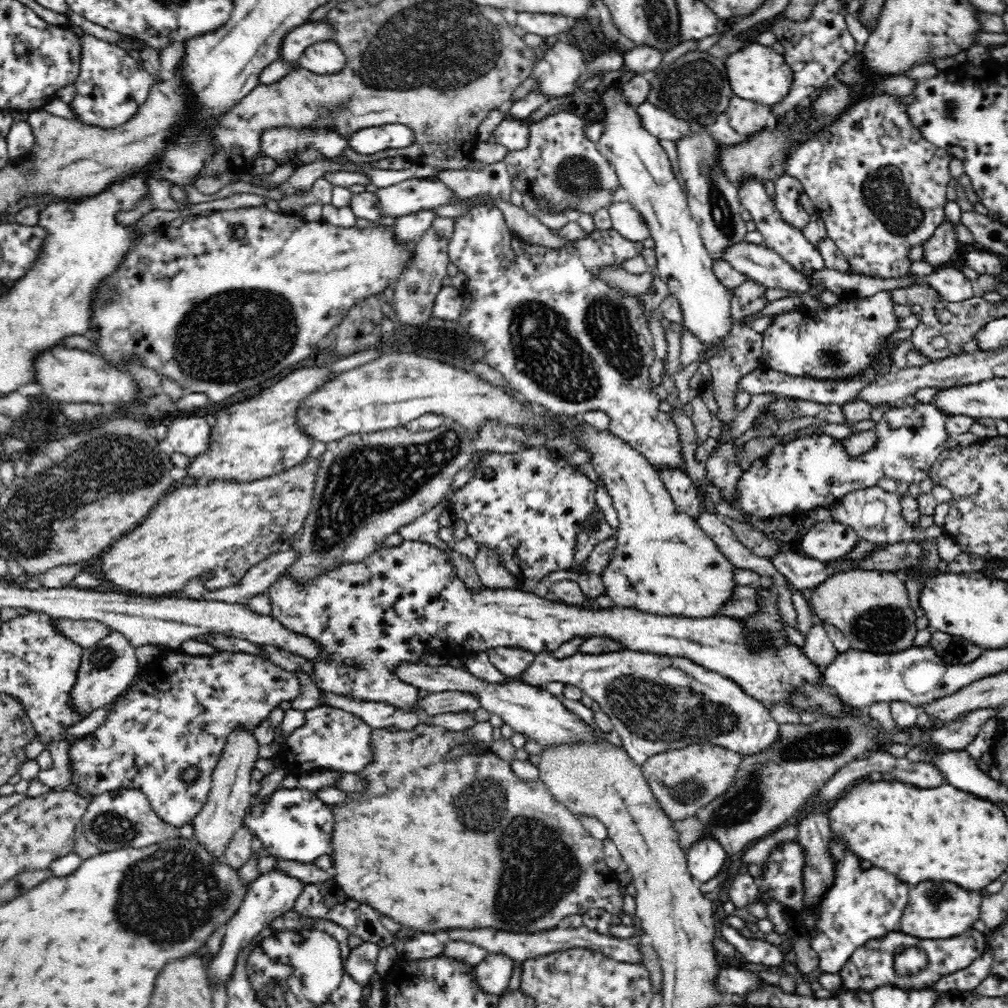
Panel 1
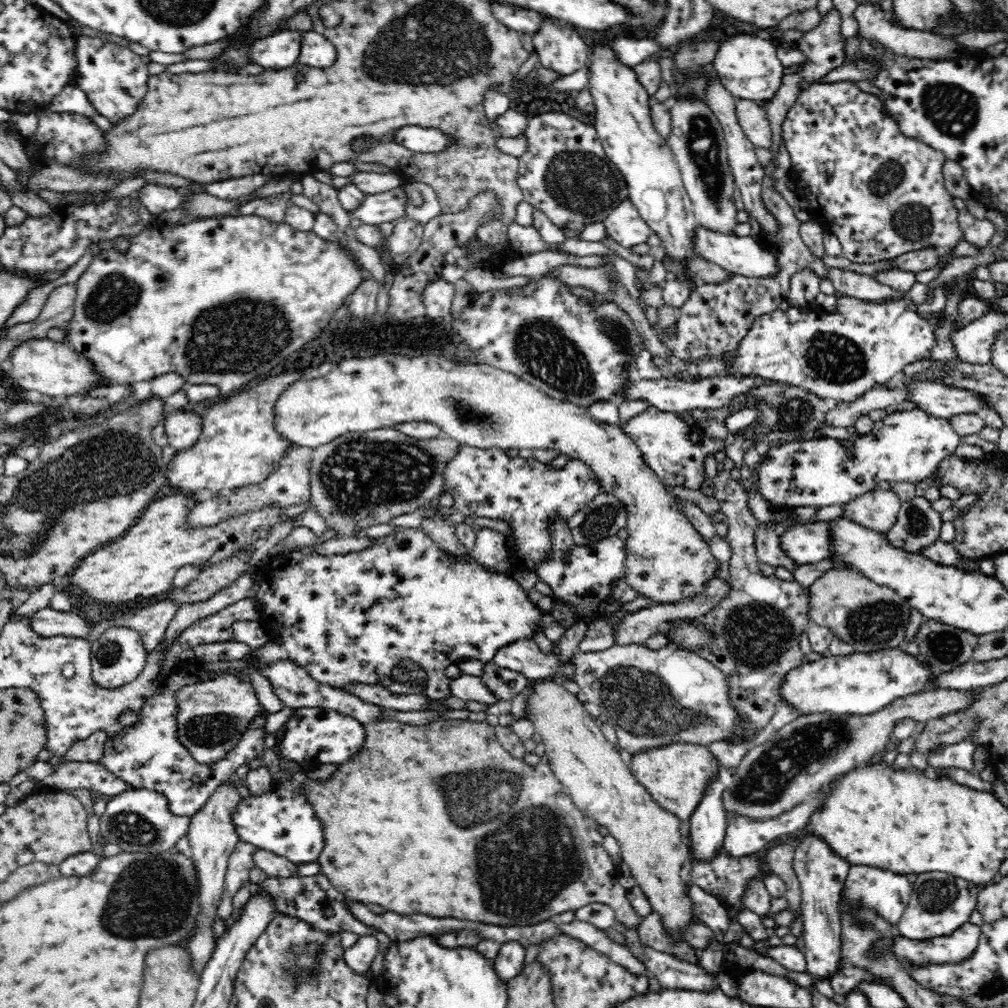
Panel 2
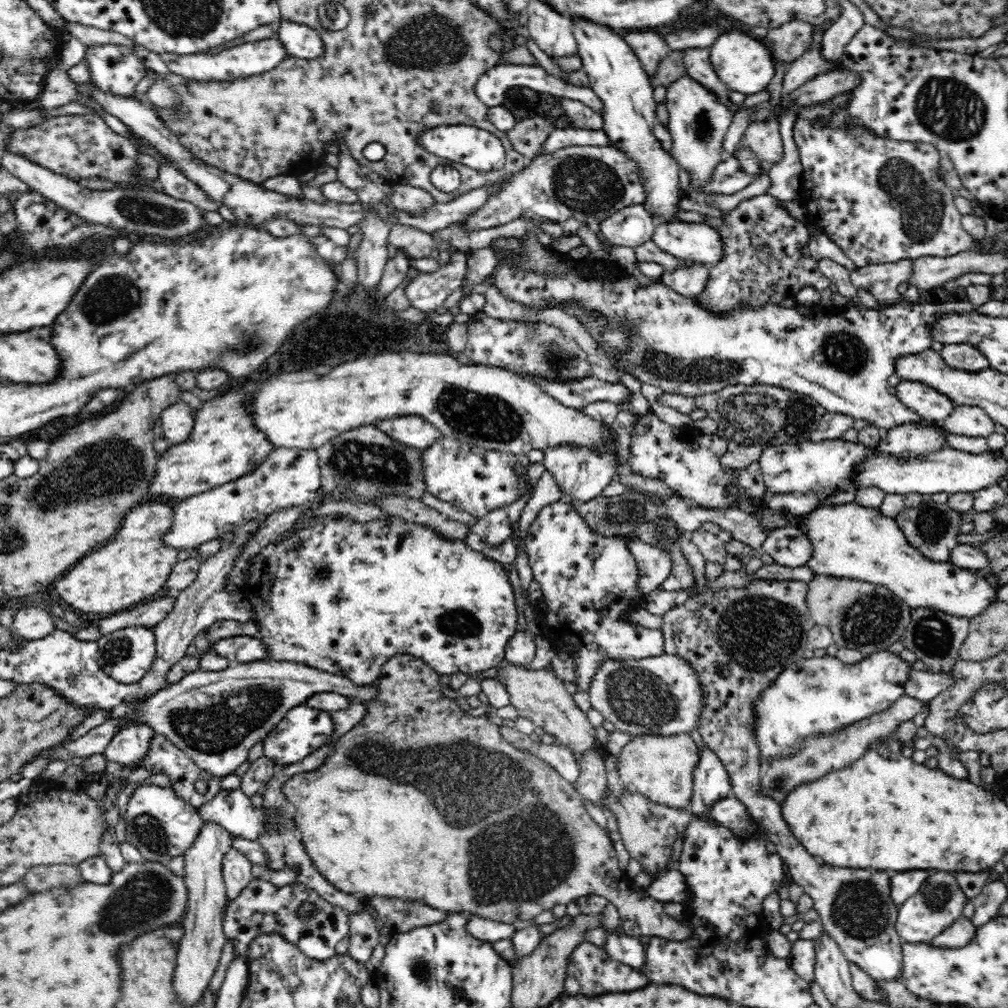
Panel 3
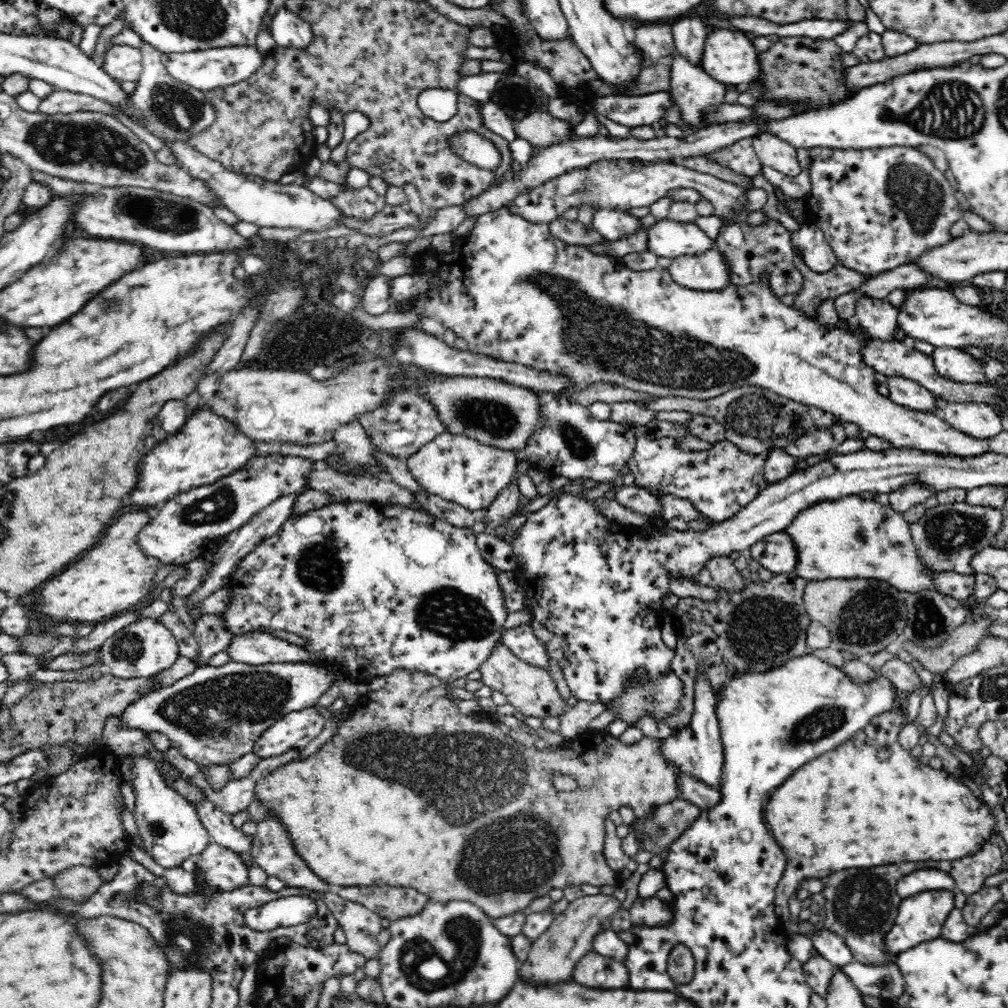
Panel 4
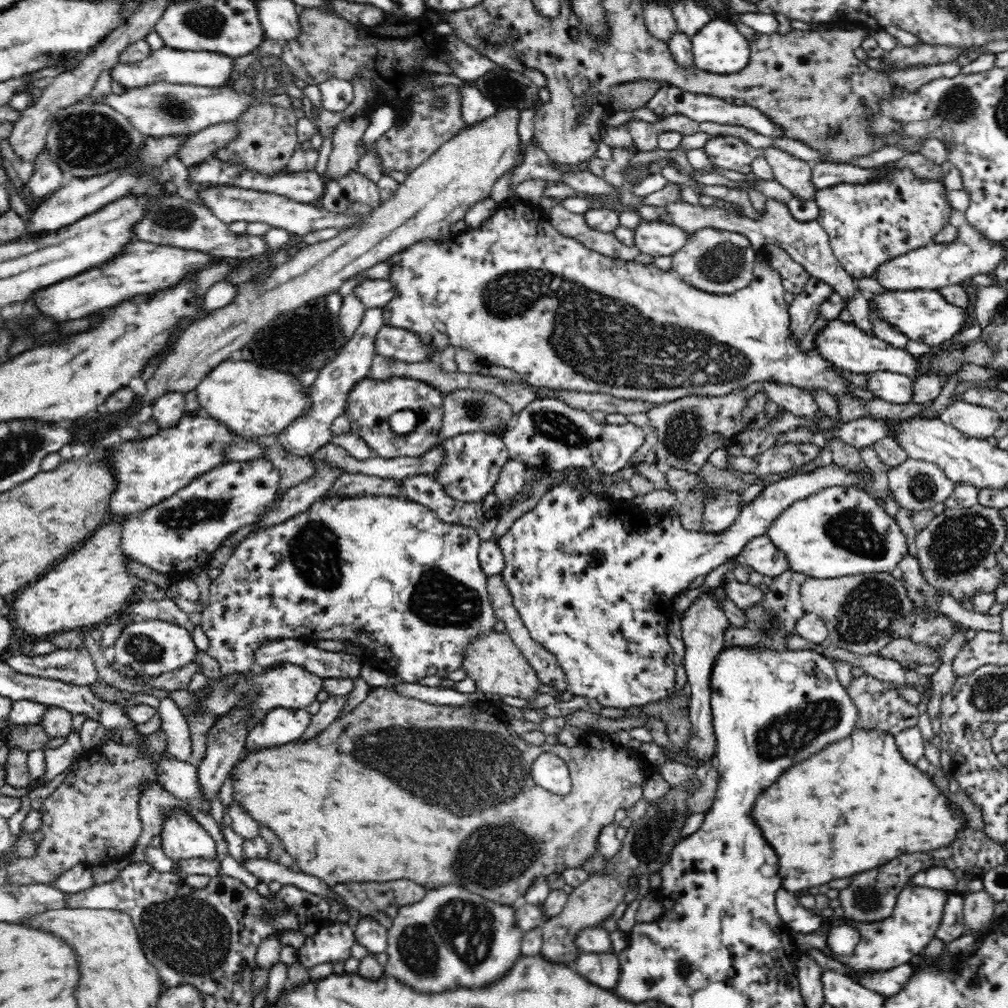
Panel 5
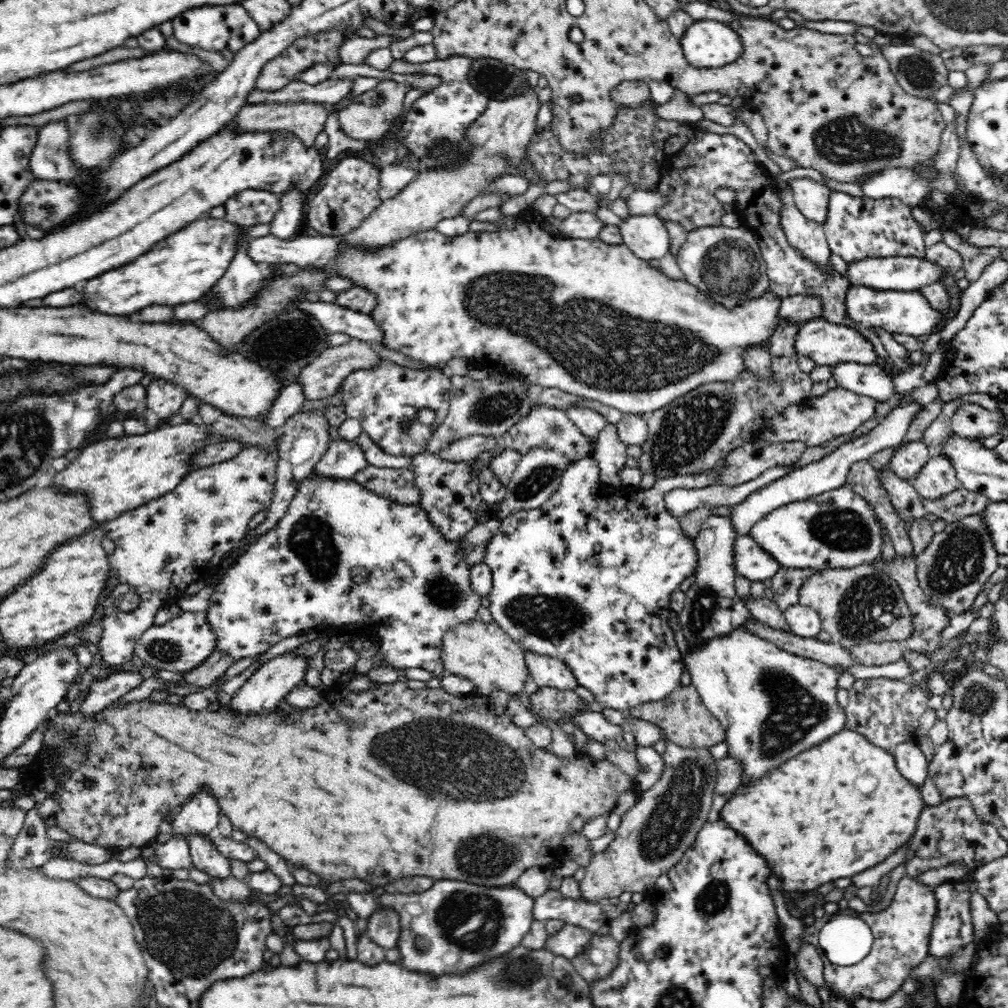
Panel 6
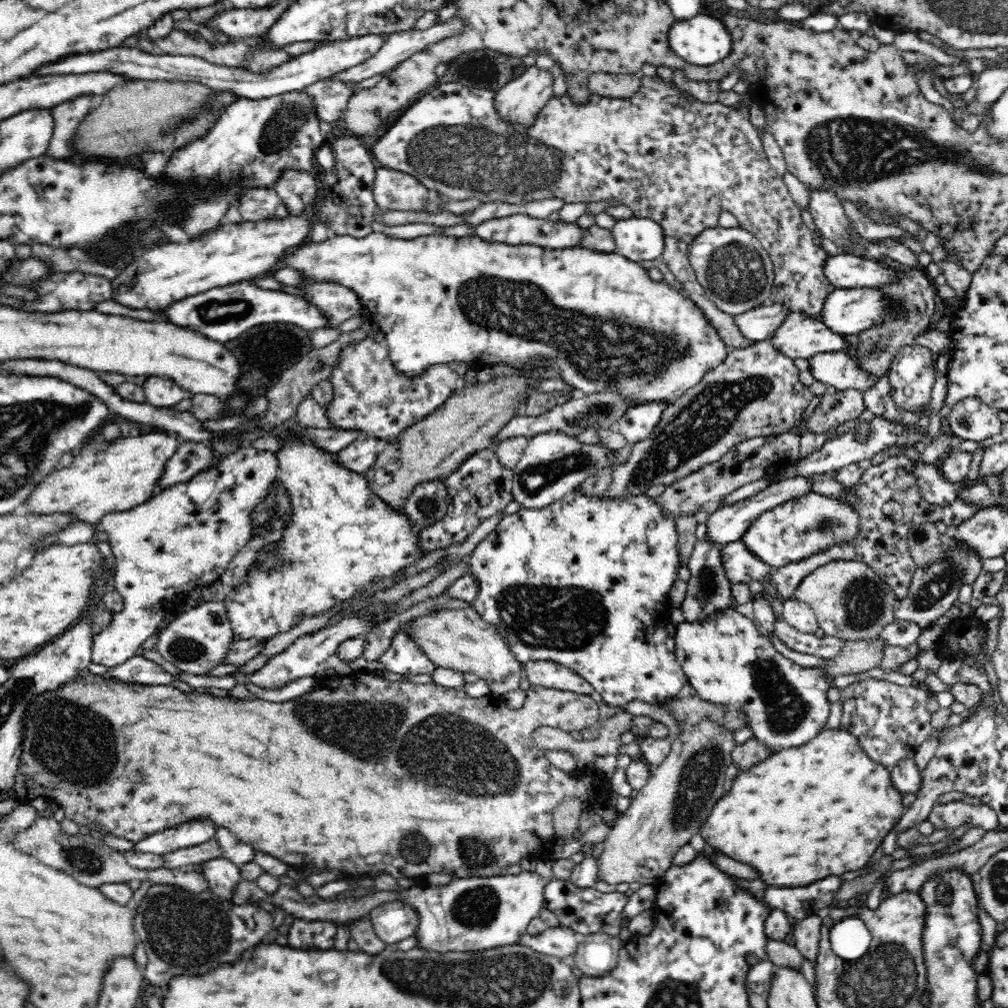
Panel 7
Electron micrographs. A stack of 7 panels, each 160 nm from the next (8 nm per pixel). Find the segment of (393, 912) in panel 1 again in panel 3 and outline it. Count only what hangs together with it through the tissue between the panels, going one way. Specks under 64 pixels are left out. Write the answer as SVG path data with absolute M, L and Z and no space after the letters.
M395 655L382 666L379 684L380 694L378 694L378 700L367 704L368 714L366 714L366 716L364 716L364 718L356 724L356 726L353 726L346 734L343 734L337 741L332 742L333 750L329 753L329 757L326 758L326 762L314 771L291 776L283 786L283 793L286 795L287 801L296 808L296 811L293 814L293 820L295 820L295 824L297 824L298 833L302 837L304 848L310 855L313 865L331 885L334 885L342 892L346 892L346 894L358 896L360 900L372 898L372 896L381 896L381 898L382 896L386 896L386 898L400 898L400 900L418 900L418 902L424 902L424 904L432 906L432 908L436 908L436 910L444 910L444 912L472 912L472 914L476 914L476 916L508 924L513 924L514 922L521 920L532 922L533 918L536 918L538 914L545 910L552 910L556 905L568 905L570 902L574 902L574 900L578 900L578 898L582 898L584 895L600 895L616 907L621 922L620 926L622 926L625 934L628 936L662 937L670 941L680 942L687 939L693 933L691 924L689 924L688 920L683 916L677 919L669 917L664 913L663 904L658 900L651 898L650 895L644 897L642 893L637 893L635 890L632 890L630 878L622 872L618 865L618 858L616 857L616 851L614 851L614 844L609 839L609 833L588 815L588 812L586 812L580 801L580 797L578 797L578 791L575 791L573 784L558 775L554 769L546 764L546 762L542 762L533 751L528 752L516 749L513 744L504 739L502 734L500 734L498 731L499 726L486 720L485 715L482 715L481 717L470 716L458 707L455 700L443 698L441 694L442 686L440 684L440 674L436 673L429 665L426 665L426 662L411 655Z

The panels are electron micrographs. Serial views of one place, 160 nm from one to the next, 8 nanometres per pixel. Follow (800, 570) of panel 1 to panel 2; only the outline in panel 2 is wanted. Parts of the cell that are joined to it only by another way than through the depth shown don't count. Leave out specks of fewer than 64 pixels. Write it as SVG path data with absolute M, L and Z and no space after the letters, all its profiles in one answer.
M759 525L755 532L755 549L759 563L770 564L775 568L785 568L792 574L799 565L787 556L781 547L778 533L764 525Z

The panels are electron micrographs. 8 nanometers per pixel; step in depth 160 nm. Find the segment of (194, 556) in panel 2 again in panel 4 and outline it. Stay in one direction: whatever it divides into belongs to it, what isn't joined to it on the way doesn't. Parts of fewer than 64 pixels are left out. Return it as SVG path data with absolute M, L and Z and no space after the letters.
M141 508L136 512L128 512L124 516L120 516L102 536L102 540L96 544L96 548L88 550L80 562L76 562L74 566L70 566L68 570L64 570L60 576L54 576L48 584L44 584L41 591L41 608L44 616L52 618L54 623L70 623L77 625L96 624L108 621L111 618L126 612L128 608L136 606L142 598L148 596L150 588L154 582L156 571L162 565L157 558L147 556L140 548L138 535L140 531L149 525L153 519L152 514Z

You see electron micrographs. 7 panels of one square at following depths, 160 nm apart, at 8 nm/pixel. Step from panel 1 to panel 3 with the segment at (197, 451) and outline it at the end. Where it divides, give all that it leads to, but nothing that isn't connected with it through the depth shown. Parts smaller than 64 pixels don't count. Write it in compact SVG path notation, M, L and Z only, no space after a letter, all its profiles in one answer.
M180 400L162 411L159 421L165 438L171 444L180 444L190 436L195 424L195 413L195 409Z

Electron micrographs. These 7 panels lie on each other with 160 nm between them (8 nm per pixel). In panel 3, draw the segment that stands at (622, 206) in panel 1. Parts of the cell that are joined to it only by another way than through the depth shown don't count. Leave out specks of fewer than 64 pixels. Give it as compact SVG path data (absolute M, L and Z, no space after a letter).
M636 204L614 212L612 216L606 218L603 222L600 222L598 227L601 230L601 233L612 244L635 249L646 241L652 241L657 223L651 218L651 215L647 212L647 209L643 204Z

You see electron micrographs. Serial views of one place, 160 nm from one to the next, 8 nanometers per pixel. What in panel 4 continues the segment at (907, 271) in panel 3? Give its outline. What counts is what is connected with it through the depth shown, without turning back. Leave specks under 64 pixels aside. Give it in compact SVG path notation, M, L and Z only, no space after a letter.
M840 263L824 273L814 272L805 264L800 265L799 271L804 274L804 288L796 296L793 307L814 317L820 302L856 291L872 278Z

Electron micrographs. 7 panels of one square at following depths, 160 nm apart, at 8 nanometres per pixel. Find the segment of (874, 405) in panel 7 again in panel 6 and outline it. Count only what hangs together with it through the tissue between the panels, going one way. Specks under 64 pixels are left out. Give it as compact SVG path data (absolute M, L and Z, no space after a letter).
M650 100L639 107L618 106L613 123L605 134L602 154L590 154L586 158L565 154L548 126L541 135L533 135L528 158L544 181L550 183L553 180L565 180L578 189L589 186L590 192L594 192L591 186L593 177L599 174L608 176L612 172L628 173L630 183L638 185L641 190L666 195L670 204L664 206L657 216L663 221L674 220L680 223L688 233L702 226L721 226L724 213L714 193L718 186L734 188L734 214L740 219L741 225L757 238L766 263L770 291L782 299L791 295L819 297L823 301L822 318L859 331L872 341L874 351L882 358L884 366L887 369L892 366L880 339L868 327L848 316L845 302L851 285L847 278L838 271L822 271L816 263L804 258L800 251L788 245L788 239L781 228L779 211L782 204L775 194L778 186L774 178L769 176L770 167L758 152L732 134L706 133L699 123L660 119L652 112L653 103Z

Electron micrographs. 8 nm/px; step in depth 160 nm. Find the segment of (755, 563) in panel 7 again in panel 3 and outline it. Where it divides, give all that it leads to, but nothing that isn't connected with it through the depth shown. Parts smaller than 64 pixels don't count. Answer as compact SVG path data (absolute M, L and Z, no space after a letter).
M798 525L771 529L761 551L772 556L782 566L804 566L813 557L813 544Z

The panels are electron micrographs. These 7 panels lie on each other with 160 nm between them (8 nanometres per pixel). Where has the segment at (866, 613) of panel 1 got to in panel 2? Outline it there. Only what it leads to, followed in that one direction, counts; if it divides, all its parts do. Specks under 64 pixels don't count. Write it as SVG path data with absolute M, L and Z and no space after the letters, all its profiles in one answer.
M840 568L826 571L814 584L809 594L810 622L826 626L840 640L853 646L856 653L870 652L905 646L906 631L910 624L910 606L889 586L875 584L858 569Z

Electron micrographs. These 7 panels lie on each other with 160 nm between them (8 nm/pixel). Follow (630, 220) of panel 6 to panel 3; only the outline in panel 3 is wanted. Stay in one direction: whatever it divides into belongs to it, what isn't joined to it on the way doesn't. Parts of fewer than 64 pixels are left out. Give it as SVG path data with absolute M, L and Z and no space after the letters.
M694 222L659 223L652 241L676 258L688 259L701 265L715 265L721 261L725 251L723 236L720 236L718 230Z

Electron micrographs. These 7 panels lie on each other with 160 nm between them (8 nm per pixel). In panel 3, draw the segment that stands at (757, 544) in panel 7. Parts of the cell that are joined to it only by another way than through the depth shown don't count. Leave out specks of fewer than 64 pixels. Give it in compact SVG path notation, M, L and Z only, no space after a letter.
M852 502L830 508L821 505L808 513L805 519L800 518L798 527L807 534L813 544L813 557L807 565L816 575L826 574L871 582L892 591L912 610L930 608L968 620L981 615L994 601L998 600L996 598L998 588L990 584L979 569L965 569L952 563L936 562L926 558L908 543L893 518L880 515L880 511L874 507L862 507Z

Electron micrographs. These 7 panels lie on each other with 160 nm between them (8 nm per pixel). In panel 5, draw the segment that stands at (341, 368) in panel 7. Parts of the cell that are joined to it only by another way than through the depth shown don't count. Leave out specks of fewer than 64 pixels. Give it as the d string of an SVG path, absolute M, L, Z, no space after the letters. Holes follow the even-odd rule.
M392 377L387 381L376 381L372 378L362 380L348 395L347 410L351 421L358 425L360 438L374 451L374 455L382 458L398 458L403 456L419 457L438 445L442 430L443 397L436 387L414 380ZM399 410L414 411L419 424L413 432L398 434L392 431L388 418Z

